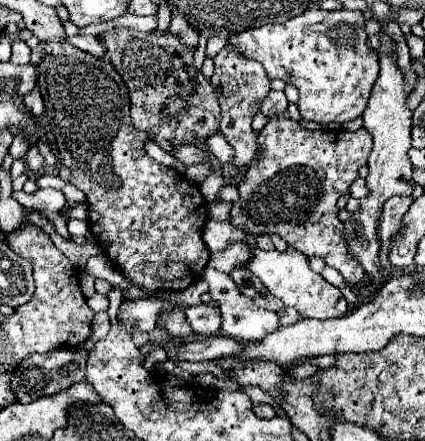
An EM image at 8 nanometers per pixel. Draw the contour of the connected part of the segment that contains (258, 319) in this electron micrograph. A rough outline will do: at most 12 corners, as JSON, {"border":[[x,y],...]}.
{"border":[[206,266],[202,280],[222,312],[222,332],[258,340],[280,324],[256,308],[232,278]]}

